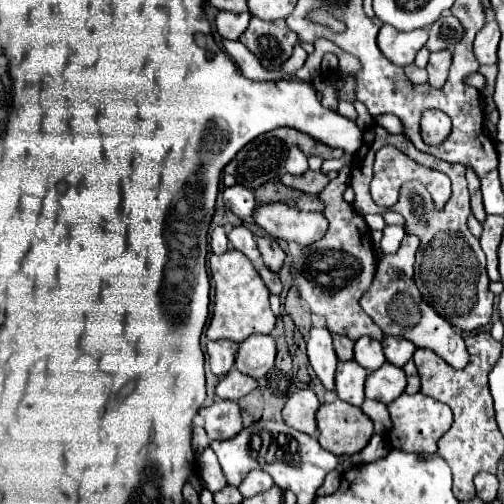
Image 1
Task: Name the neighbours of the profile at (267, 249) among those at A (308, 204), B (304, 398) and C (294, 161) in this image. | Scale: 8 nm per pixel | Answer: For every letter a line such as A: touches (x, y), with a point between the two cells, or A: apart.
A: apart
B: apart
C: apart

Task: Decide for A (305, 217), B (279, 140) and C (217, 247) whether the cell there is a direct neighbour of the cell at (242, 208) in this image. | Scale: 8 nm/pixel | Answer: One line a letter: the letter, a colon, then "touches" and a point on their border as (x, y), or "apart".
A: touches (253, 212)
B: touches (244, 185)
C: apart

